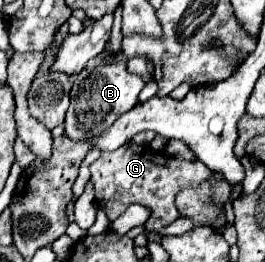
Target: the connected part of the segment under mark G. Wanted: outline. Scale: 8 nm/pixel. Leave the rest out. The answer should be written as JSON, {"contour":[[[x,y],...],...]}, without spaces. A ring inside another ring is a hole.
{"contour":[[[132,141],[124,143],[120,149],[112,153],[102,153],[92,165],[90,165],[96,199],[100,203],[100,209],[108,215],[110,221],[120,217],[128,205],[140,203],[152,209],[152,215],[146,223],[148,229],[162,229],[178,219],[178,209],[174,205],[176,193],[206,181],[212,173],[210,169],[200,161],[186,161],[178,157],[170,157],[161,152],[156,152],[148,145],[136,145]]]}

